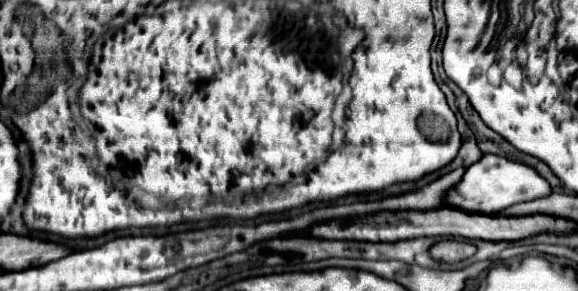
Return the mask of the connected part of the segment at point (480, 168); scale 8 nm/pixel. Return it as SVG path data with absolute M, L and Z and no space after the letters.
M483 155L477 163L473 163L467 169L461 183L449 191L447 203L451 207L463 209L463 211L495 213L495 211L501 211L501 209L511 207L515 203L545 197L549 193L551 193L551 185L533 167L509 161L499 155Z

